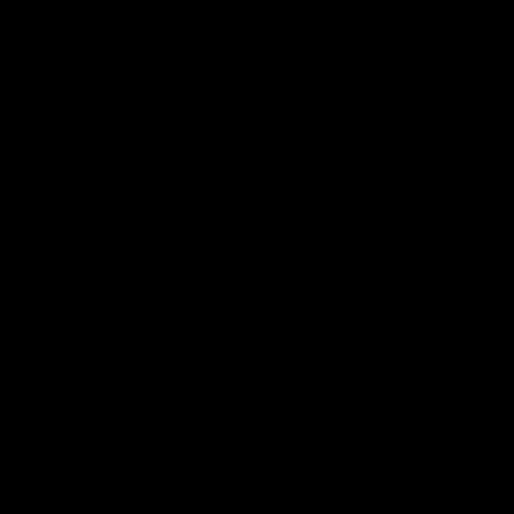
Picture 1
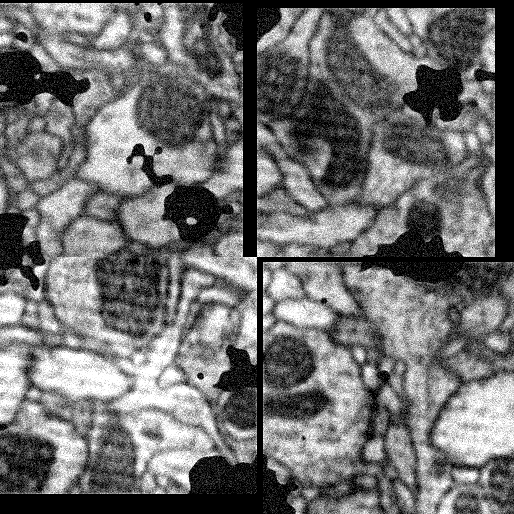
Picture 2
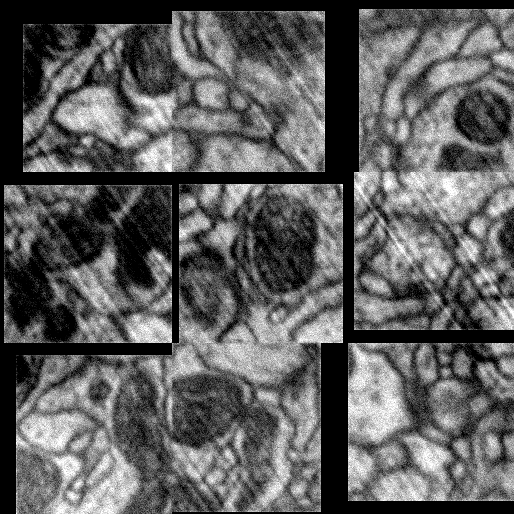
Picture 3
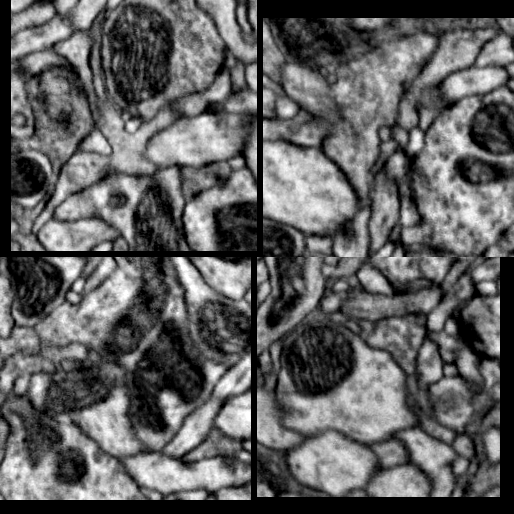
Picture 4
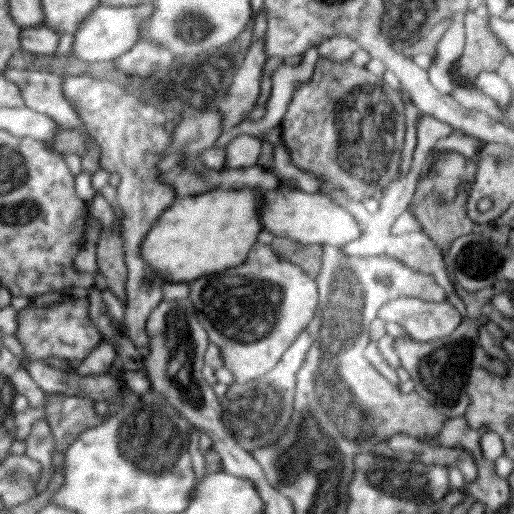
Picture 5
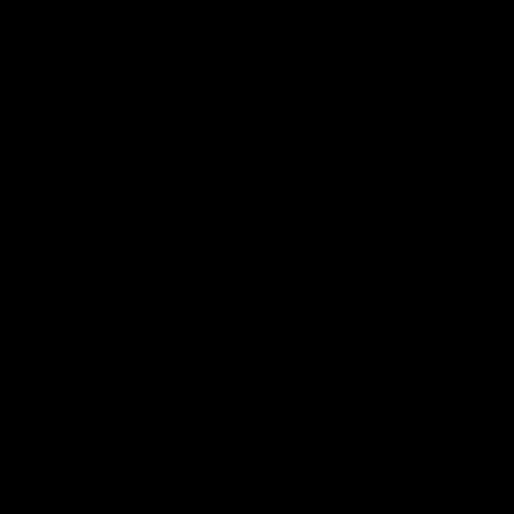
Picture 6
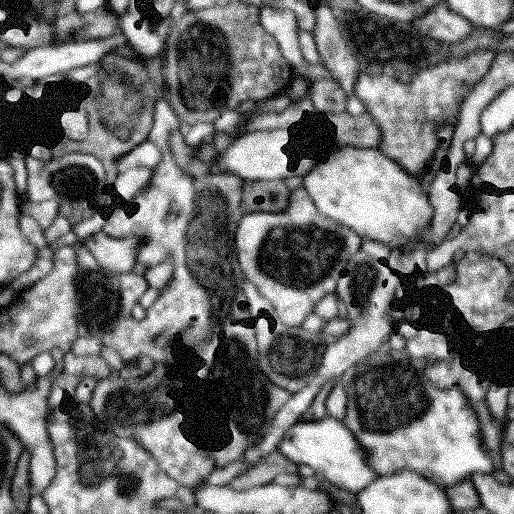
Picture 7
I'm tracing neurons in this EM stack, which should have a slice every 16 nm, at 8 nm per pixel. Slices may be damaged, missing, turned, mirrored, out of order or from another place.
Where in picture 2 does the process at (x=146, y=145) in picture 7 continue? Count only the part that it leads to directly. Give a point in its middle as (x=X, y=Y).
(x=172, y=376)

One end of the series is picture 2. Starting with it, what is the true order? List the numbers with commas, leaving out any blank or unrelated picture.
2, 5, 4, 3, 7

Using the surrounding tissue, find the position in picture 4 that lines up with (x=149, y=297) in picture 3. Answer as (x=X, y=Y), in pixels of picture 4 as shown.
(x=162, y=440)

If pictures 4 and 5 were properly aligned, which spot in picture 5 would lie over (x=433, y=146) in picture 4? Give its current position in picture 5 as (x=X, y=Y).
(x=65, y=190)

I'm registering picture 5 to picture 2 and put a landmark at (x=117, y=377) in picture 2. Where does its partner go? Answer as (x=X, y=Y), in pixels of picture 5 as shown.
(x=351, y=223)

